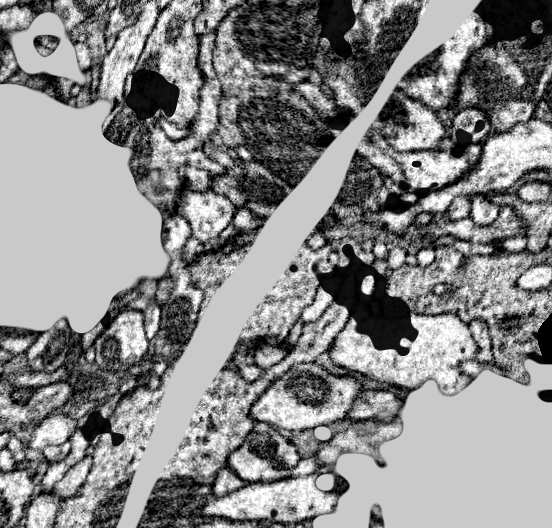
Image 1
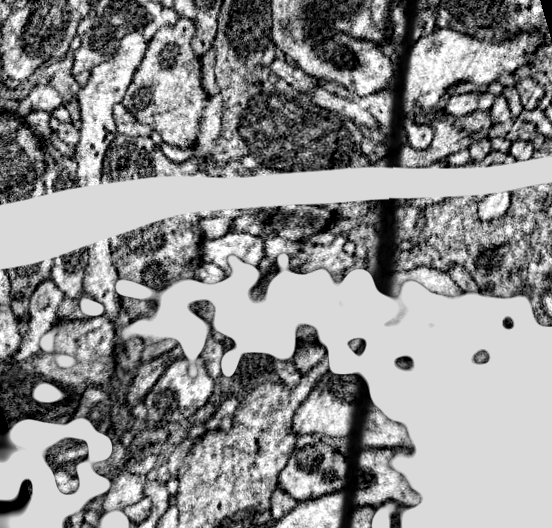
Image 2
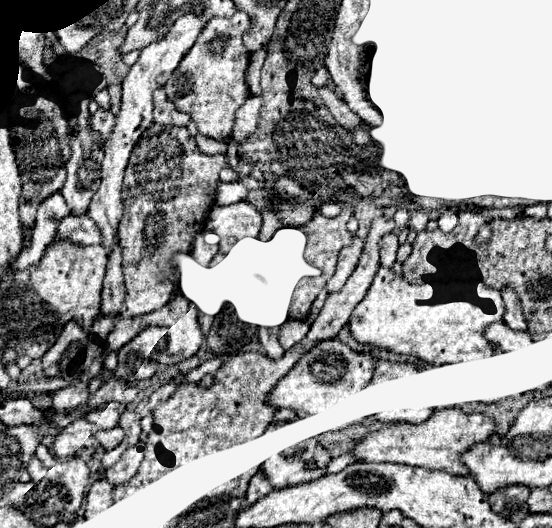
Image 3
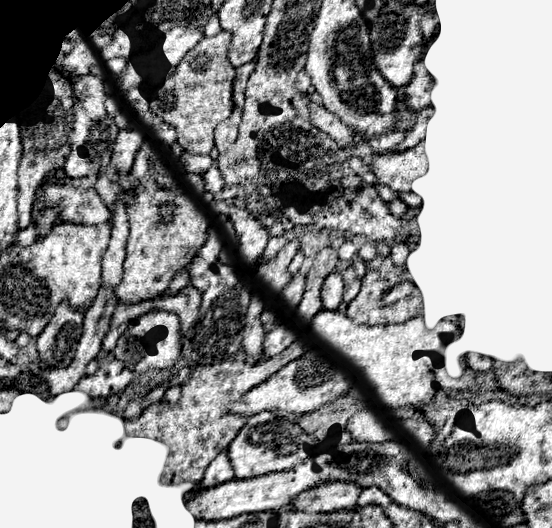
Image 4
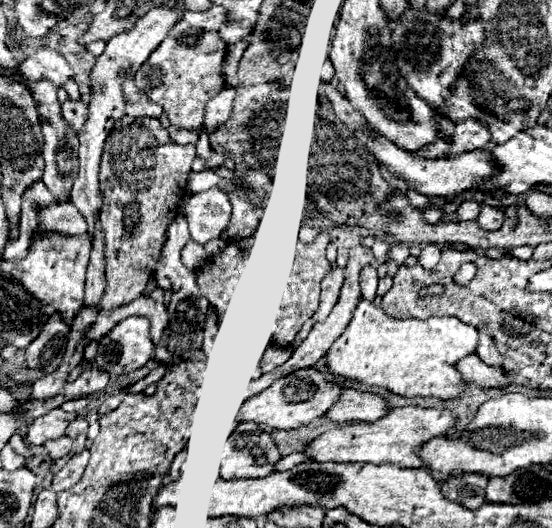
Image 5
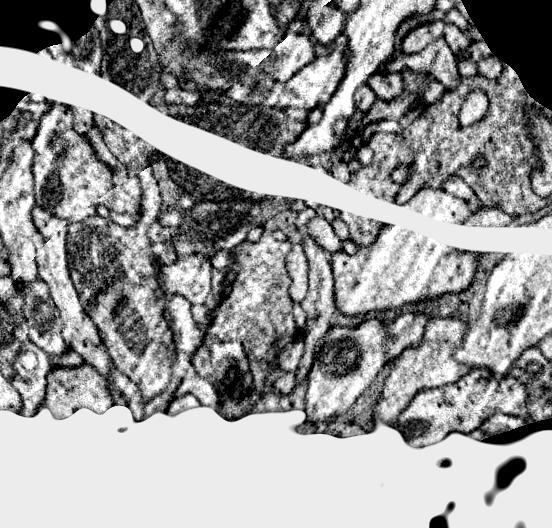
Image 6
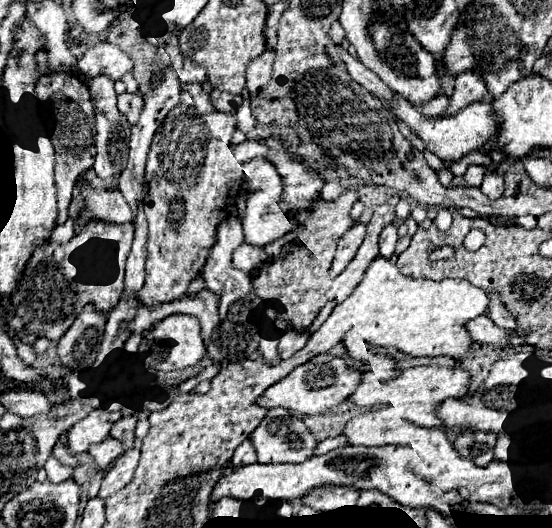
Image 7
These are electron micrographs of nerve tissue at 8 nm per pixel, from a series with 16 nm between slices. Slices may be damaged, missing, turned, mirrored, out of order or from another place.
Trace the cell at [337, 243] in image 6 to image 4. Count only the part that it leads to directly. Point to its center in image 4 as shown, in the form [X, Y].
[333, 293]

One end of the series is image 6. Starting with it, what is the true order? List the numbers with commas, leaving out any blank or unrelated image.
6, 1, 2, 3, 5, 7, 4

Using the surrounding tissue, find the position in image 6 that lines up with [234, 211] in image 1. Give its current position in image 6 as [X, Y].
[209, 259]

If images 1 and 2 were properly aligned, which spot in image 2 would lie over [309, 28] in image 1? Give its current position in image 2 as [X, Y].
[262, 8]

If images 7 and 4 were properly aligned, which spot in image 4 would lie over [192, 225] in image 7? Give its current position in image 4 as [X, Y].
[182, 226]

